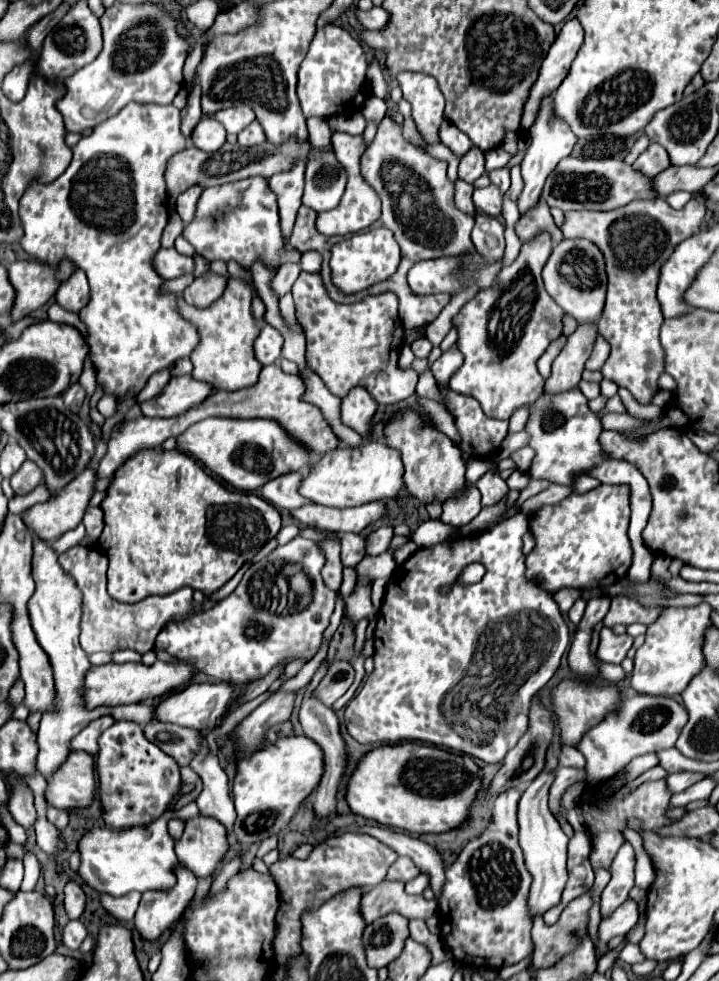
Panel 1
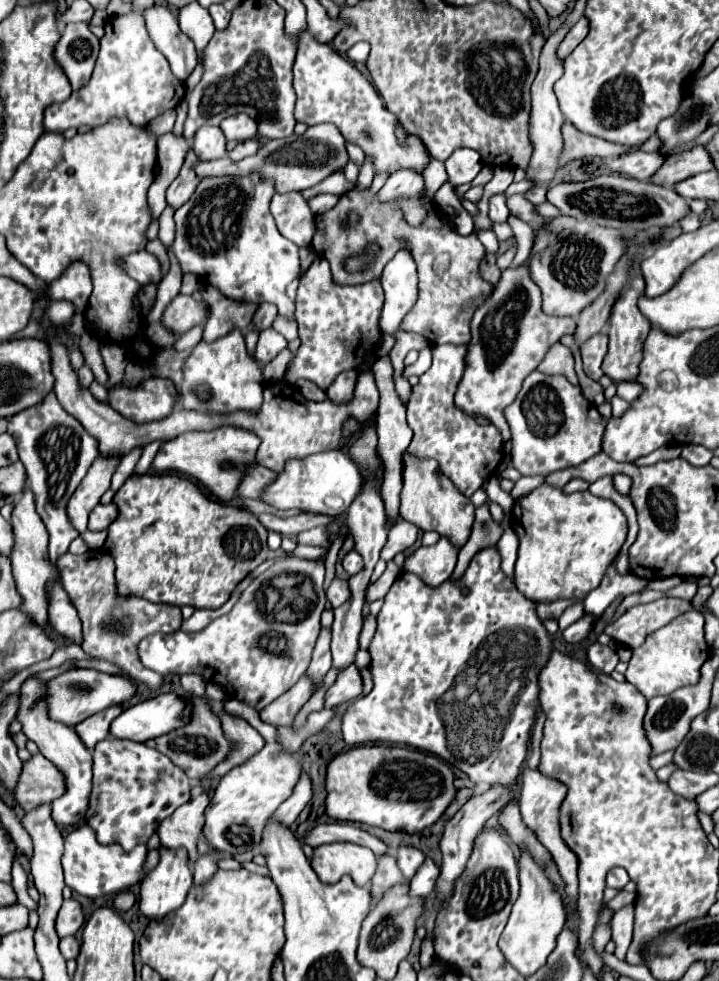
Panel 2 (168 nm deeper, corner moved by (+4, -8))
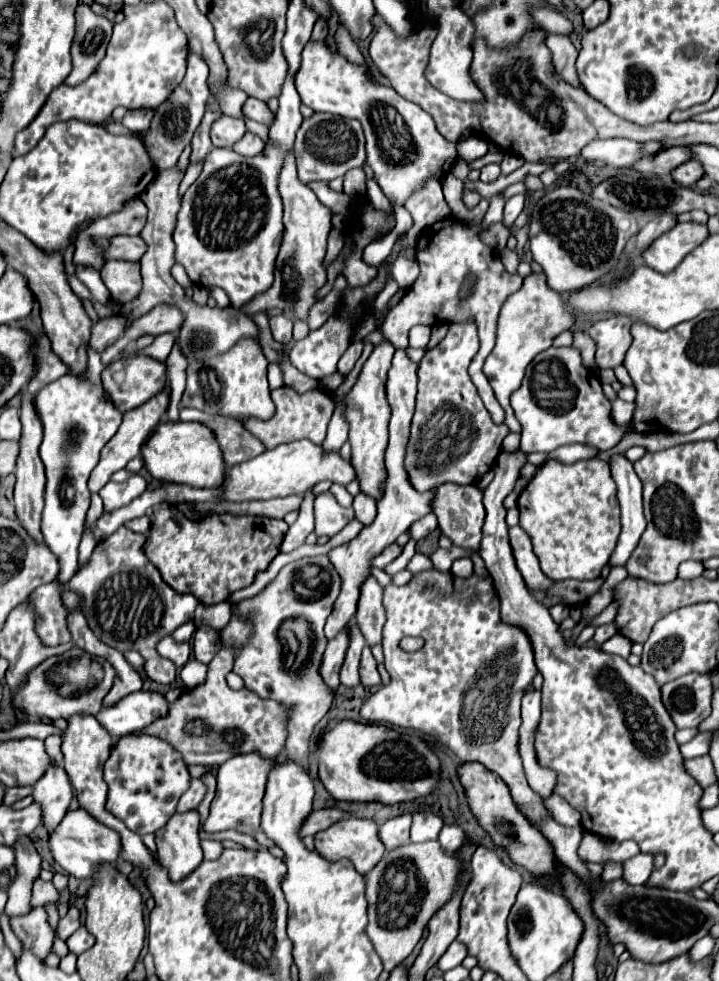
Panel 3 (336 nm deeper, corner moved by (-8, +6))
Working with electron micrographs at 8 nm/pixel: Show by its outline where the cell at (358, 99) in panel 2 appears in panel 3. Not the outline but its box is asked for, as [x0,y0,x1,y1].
[296,42,458,206]

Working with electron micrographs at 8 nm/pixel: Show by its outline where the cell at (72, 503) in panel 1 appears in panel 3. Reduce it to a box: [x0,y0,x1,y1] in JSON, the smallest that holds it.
[88,386,170,492]

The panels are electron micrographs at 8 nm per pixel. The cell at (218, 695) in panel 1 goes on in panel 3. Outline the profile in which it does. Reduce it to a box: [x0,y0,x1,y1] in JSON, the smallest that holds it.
[96,692,168,738]

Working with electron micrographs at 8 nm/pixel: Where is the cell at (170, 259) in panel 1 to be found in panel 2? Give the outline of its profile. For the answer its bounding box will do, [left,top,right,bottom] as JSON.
[124,250,164,286]

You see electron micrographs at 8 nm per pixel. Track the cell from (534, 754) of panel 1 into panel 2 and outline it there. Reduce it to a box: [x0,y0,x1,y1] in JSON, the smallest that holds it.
[436,786,512,906]

